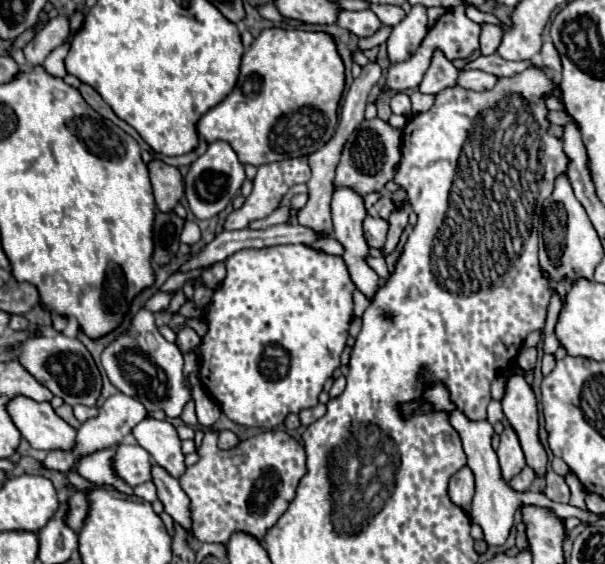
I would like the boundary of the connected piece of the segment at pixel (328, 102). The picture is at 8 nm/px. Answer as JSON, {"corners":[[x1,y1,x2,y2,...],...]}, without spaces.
{"corners":[[266,28,244,52,236,88,218,106,210,108,206,116,200,118,198,134,206,142,226,140,234,148,242,164,262,166,262,164,278,162,286,158,310,156,316,150,320,150,336,132,338,102,342,98,344,84,346,84,344,62,330,34]]}

